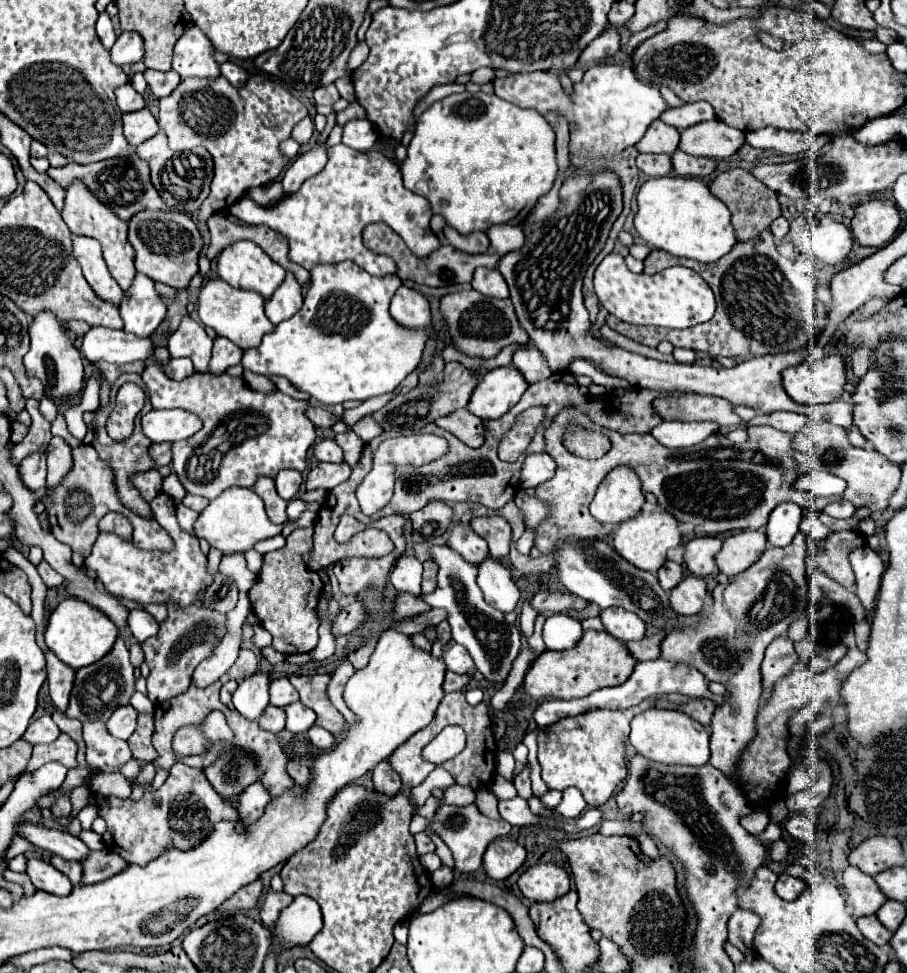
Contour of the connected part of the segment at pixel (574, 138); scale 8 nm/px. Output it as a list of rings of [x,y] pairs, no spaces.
[[[596,65],[596,67],[590,67],[584,73],[582,81],[572,85],[572,95],[568,95],[564,91],[564,87],[558,81],[558,75],[556,73],[550,73],[550,71],[514,73],[514,75],[508,75],[504,79],[494,79],[494,93],[498,97],[502,97],[504,101],[516,103],[518,107],[536,109],[540,115],[546,115],[546,113],[554,111],[554,113],[566,117],[568,119],[568,125],[570,125],[570,143],[568,143],[570,163],[576,169],[584,169],[588,165],[588,161],[592,161],[596,157],[600,157],[600,159],[612,159],[614,155],[622,153],[626,147],[636,145],[642,139],[642,135],[648,129],[648,125],[654,119],[658,119],[662,111],[668,109],[668,105],[662,99],[660,91],[656,87],[652,87],[652,85],[642,83],[634,75],[634,71],[630,67],[624,67],[624,65]]]

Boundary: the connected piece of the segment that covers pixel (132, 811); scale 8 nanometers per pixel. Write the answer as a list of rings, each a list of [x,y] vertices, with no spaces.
[[[176,761],[170,769],[170,777],[164,781],[164,785],[158,791],[150,791],[150,783],[154,779],[154,767],[150,763],[144,765],[138,779],[134,783],[146,783],[146,793],[140,801],[130,799],[116,799],[116,797],[102,797],[92,795],[90,803],[100,805],[100,817],[106,819],[106,833],[104,841],[108,847],[108,841],[112,843],[112,849],[120,853],[128,863],[136,865],[148,865],[154,861],[162,851],[168,851],[170,847],[178,847],[180,851],[196,847],[214,831],[214,825],[218,821],[232,821],[238,831],[244,831],[244,827],[238,823],[238,813],[224,805],[222,797],[212,789],[208,779],[200,769],[192,769],[184,765],[182,761]]]

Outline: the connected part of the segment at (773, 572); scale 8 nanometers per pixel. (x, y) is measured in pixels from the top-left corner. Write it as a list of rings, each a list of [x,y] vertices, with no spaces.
[[[790,545],[782,549],[768,547],[752,567],[712,591],[714,605],[708,617],[702,617],[696,627],[674,631],[662,639],[660,659],[698,669],[708,681],[724,683],[731,695],[722,705],[717,705],[710,725],[710,763],[724,775],[734,775],[742,747],[754,739],[754,715],[758,715],[762,697],[760,663],[766,647],[784,635],[794,621],[810,617],[816,609],[808,585],[806,545],[802,549],[790,549]]]

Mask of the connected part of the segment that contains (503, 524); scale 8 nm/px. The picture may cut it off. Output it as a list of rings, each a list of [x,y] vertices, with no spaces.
[[[474,517],[470,521],[474,531],[488,541],[490,545],[490,557],[504,559],[510,551],[510,525],[504,517]]]

